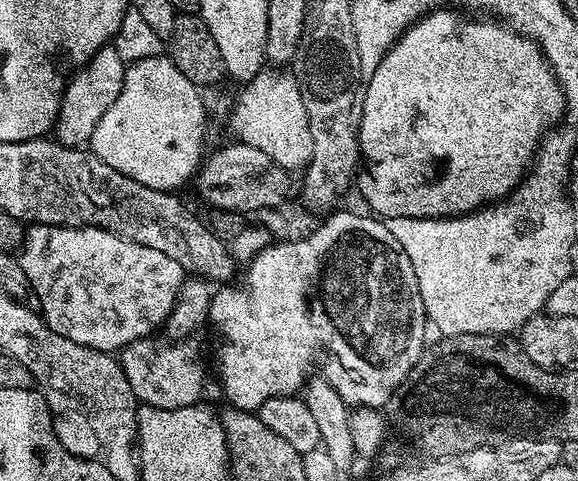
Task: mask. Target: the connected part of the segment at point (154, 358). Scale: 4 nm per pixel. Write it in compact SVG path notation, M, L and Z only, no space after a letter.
M156 337L135 339L119 352L118 362L126 373L126 381L130 381L130 389L135 393L137 400L143 406L157 407L158 409L178 409L191 407L201 402L200 394L204 391L204 363L200 355L191 347L188 341L161 341Z

